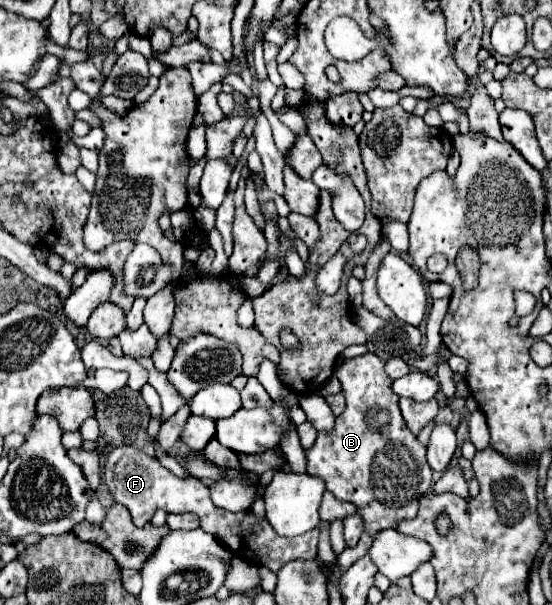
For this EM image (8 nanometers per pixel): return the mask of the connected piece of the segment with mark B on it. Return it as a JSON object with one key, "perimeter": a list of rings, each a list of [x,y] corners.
{"perimeter":[[[374,353],[346,359],[342,365],[336,367],[336,377],[342,383],[342,391],[346,395],[346,409],[342,415],[336,417],[334,429],[330,433],[318,433],[314,445],[306,451],[306,473],[322,477],[326,481],[326,489],[334,493],[334,497],[354,503],[358,515],[364,521],[364,533],[358,545],[354,549],[346,547],[338,555],[338,573],[342,573],[342,569],[348,569],[354,561],[358,561],[358,557],[364,557],[368,553],[374,533],[394,529],[398,521],[416,517],[418,501],[428,493],[432,485],[432,469],[426,463],[426,447],[416,439],[414,433],[410,433],[410,429],[406,429],[406,423],[402,421],[398,395],[394,395],[390,389],[392,379],[384,373],[382,359],[378,359]]]}

